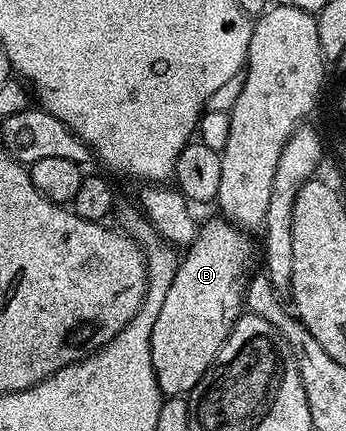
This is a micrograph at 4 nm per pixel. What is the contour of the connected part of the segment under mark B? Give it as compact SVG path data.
M229 220L222 221L206 221L197 226L197 237L191 242L185 250L184 256L181 258L176 275L172 279L172 287L168 291L168 295L164 297L164 307L160 309L160 315L156 317L156 327L152 329L152 367L156 371L156 379L160 391L166 397L180 397L183 395L193 394L194 388L200 383L200 379L212 367L212 363L220 355L220 351L224 347L224 343L230 338L231 331L234 330L234 324L238 322L238 318L243 316L244 302L247 295L248 275L246 277L246 264L250 261L250 241L245 232L239 226L231 223Z

